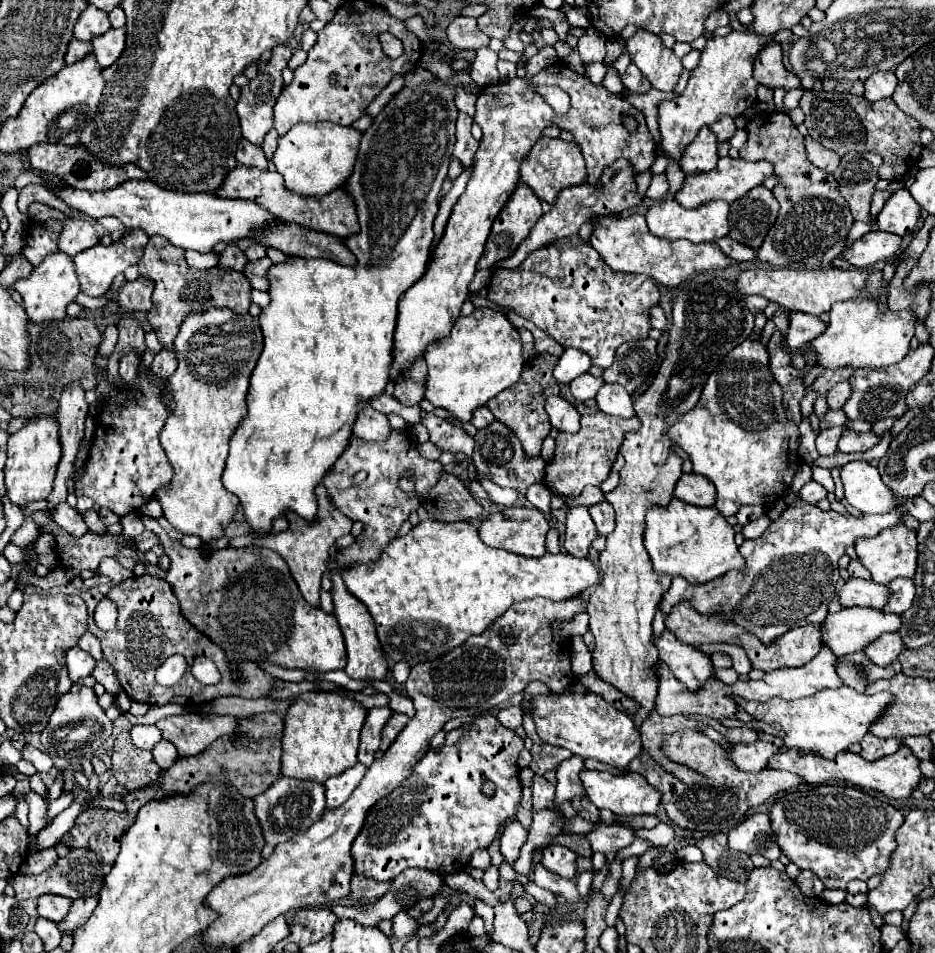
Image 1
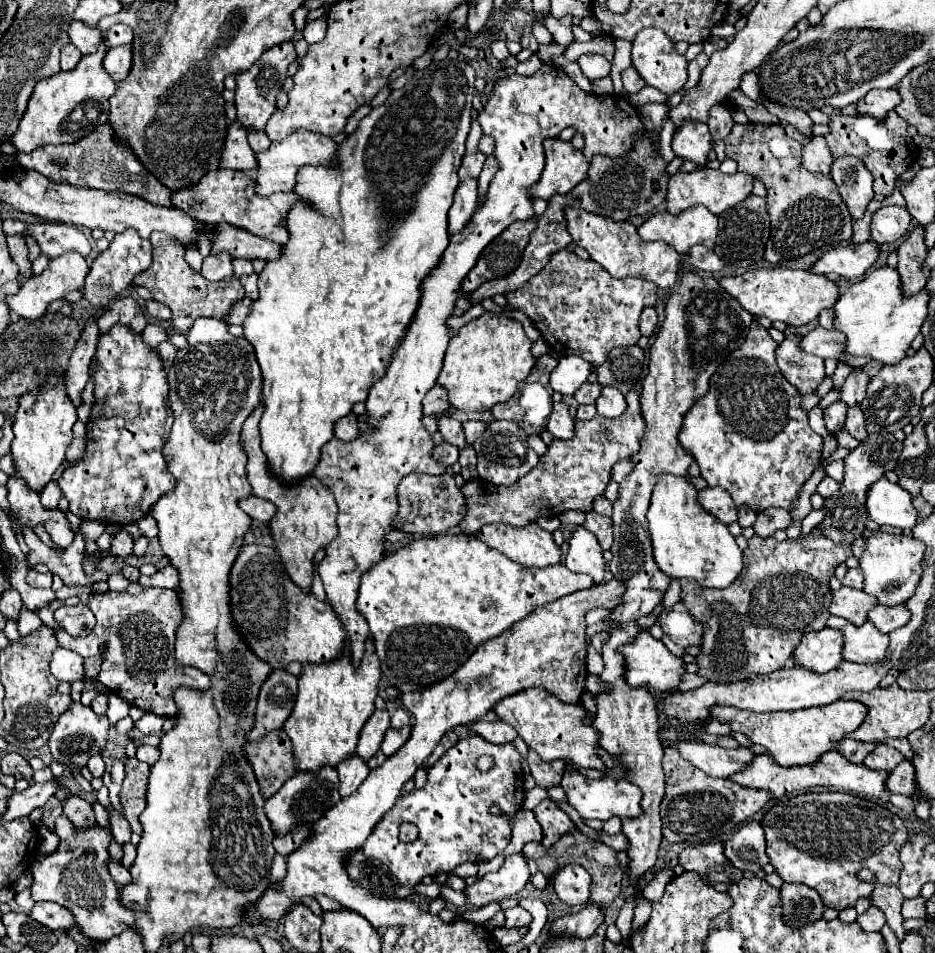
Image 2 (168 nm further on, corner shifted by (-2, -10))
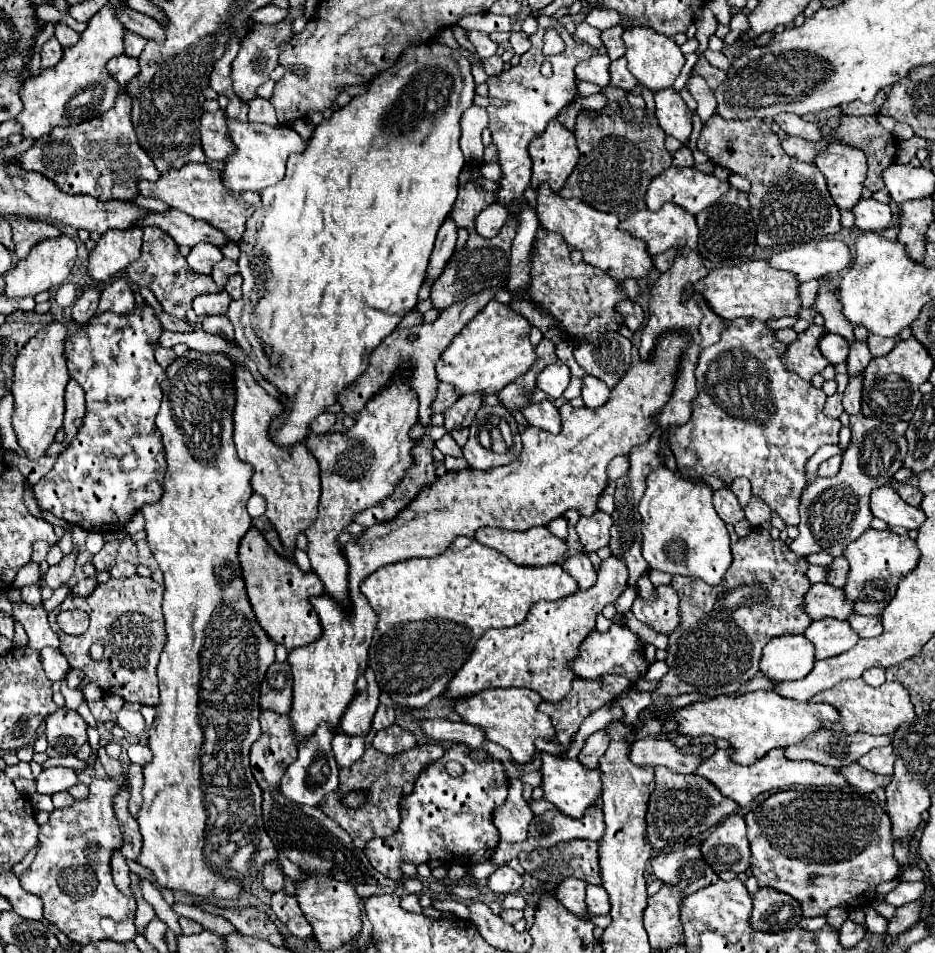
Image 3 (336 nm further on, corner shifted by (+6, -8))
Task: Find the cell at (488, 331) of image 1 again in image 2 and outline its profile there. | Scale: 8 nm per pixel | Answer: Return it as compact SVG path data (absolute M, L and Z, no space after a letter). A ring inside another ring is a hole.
M486 313L466 323L452 335L444 367L438 375L438 385L448 391L450 407L460 411L488 411L496 403L510 401L536 363L530 347L532 341L526 337L522 325L505 314Z

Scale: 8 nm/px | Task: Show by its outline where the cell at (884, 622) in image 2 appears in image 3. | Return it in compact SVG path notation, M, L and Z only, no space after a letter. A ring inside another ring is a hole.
M852 613L848 617L850 627L858 633L860 639L874 639L882 633L882 623L880 617L872 617L872 615L856 615Z

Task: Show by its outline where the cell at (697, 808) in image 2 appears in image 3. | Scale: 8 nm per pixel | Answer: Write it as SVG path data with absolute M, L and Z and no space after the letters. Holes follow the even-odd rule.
M658 767L654 771L656 791L648 801L646 825L648 825L648 841L654 849L666 849L674 845L684 845L690 839L698 839L704 831L716 827L722 819L738 811L738 805L726 799L712 783L698 775L680 775L666 767Z

